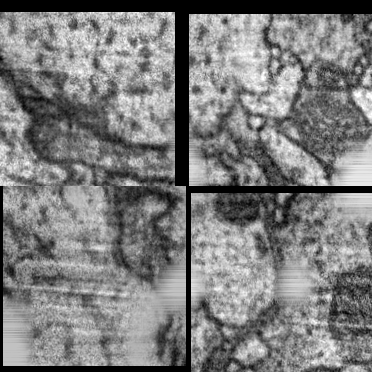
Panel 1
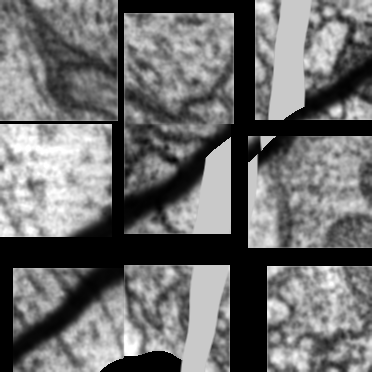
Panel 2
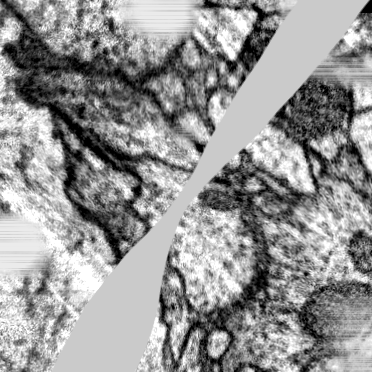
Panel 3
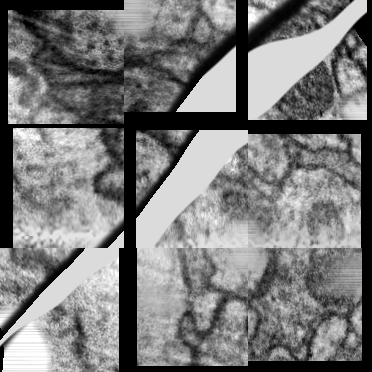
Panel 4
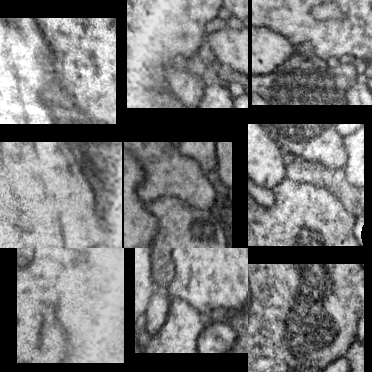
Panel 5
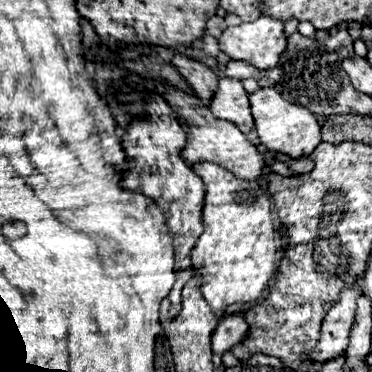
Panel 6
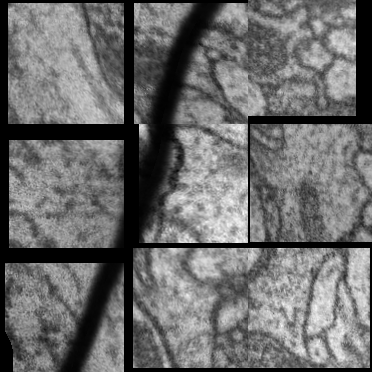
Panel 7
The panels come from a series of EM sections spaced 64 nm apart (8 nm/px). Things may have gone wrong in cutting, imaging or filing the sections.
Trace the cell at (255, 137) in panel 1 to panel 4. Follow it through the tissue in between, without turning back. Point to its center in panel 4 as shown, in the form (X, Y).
(201, 31)

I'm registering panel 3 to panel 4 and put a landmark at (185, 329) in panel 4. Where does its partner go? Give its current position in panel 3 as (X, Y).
(166, 350)

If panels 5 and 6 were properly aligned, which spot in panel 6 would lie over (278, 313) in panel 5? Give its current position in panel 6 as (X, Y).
(301, 255)

